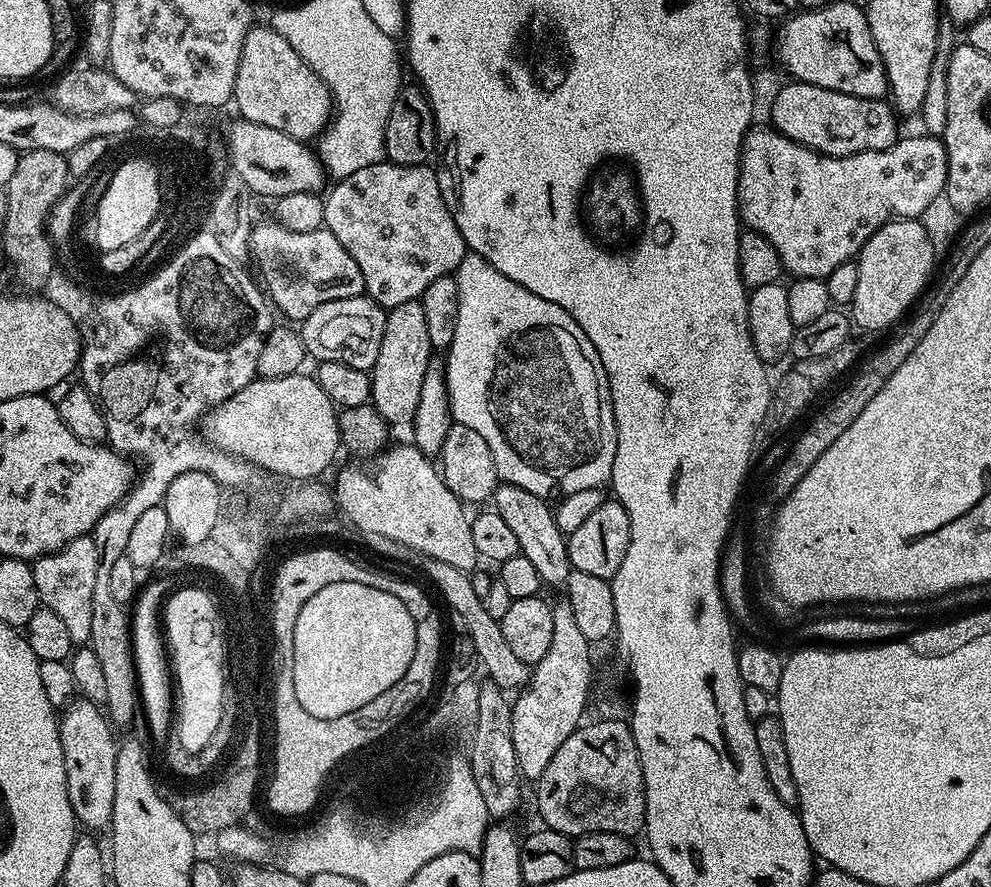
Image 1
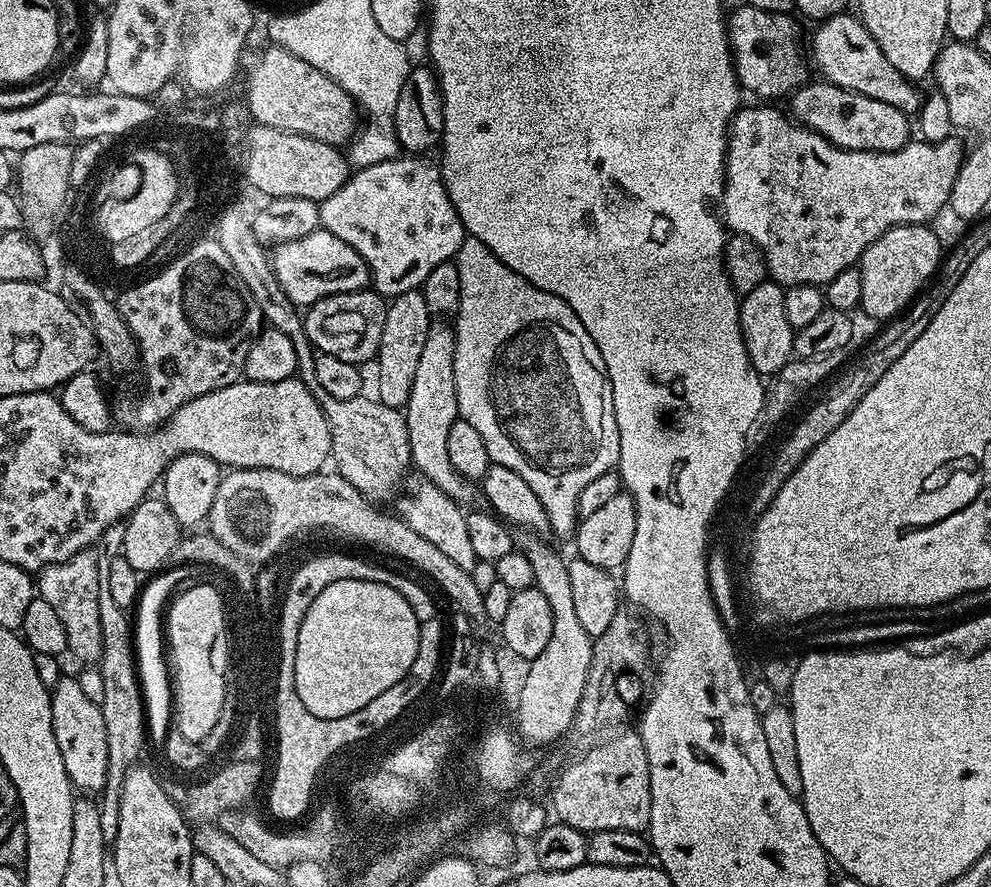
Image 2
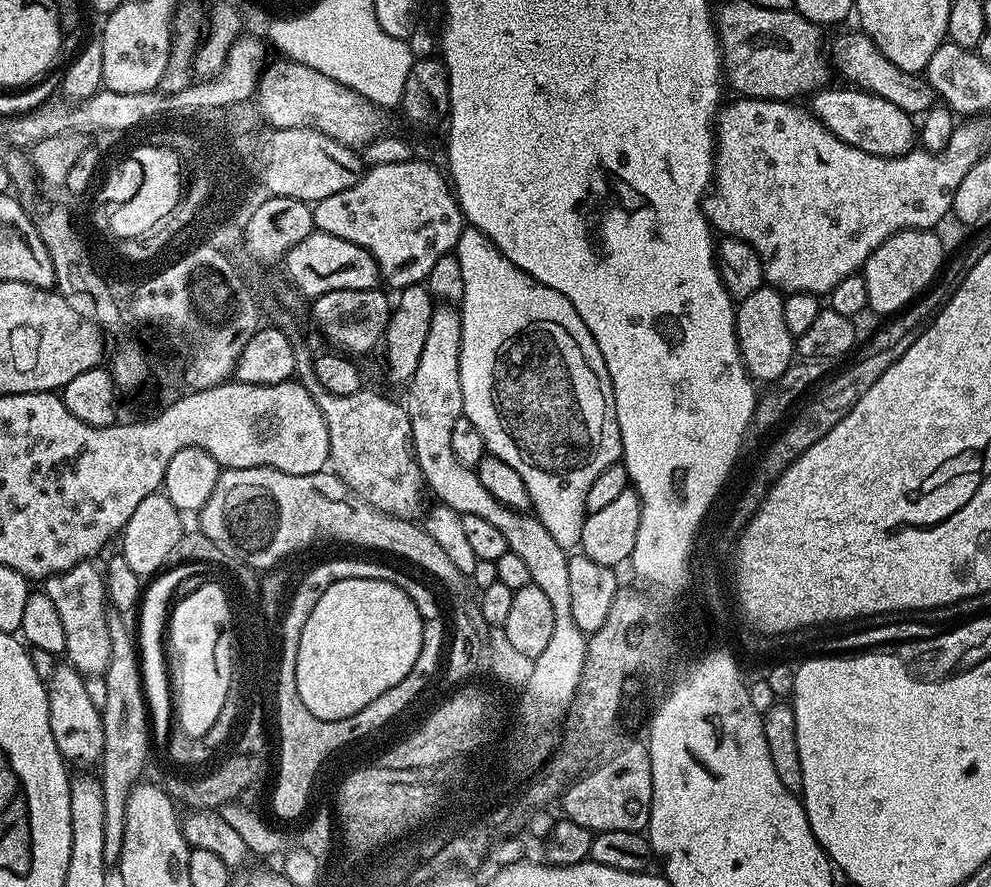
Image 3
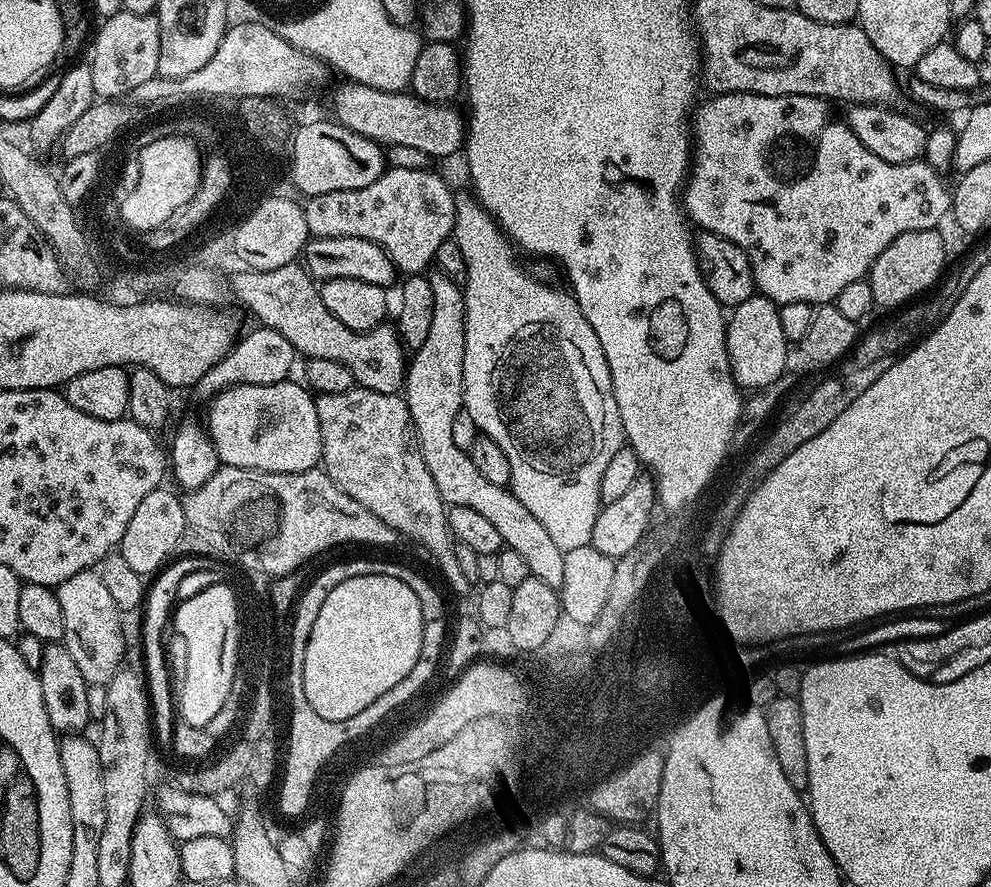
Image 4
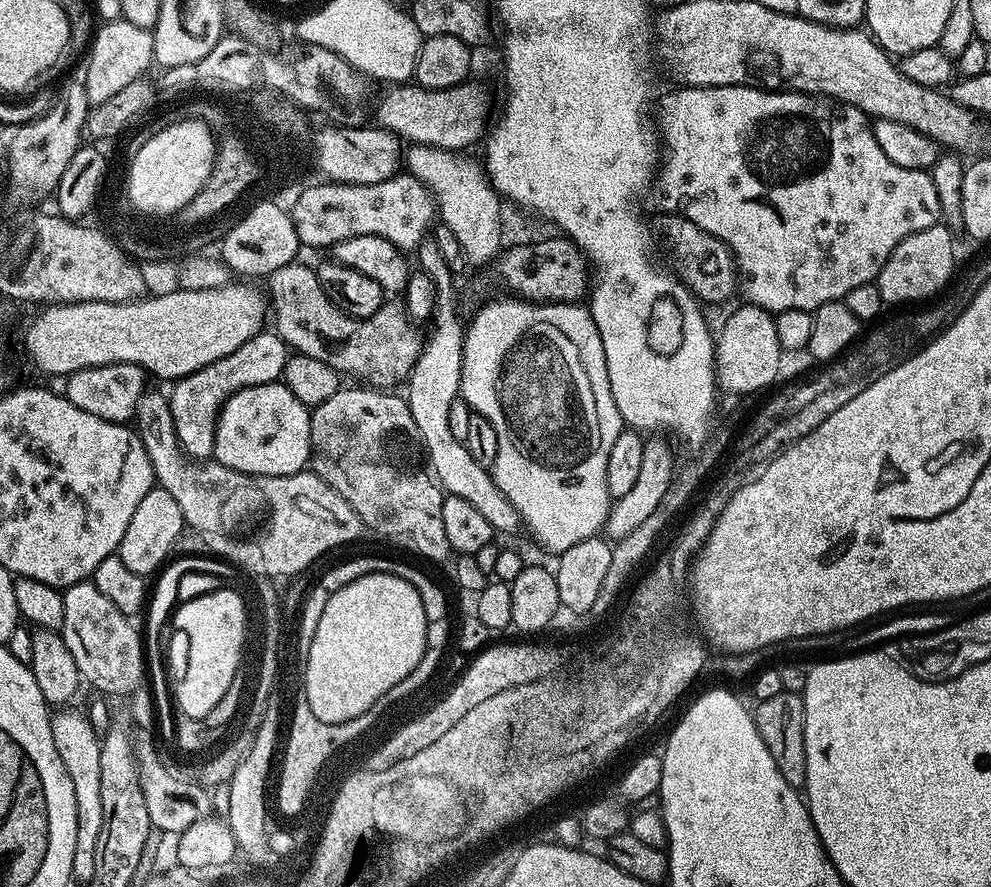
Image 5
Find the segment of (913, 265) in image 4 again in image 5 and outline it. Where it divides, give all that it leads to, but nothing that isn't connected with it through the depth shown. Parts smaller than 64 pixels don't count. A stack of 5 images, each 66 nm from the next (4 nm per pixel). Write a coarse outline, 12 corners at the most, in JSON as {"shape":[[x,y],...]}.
{"shape":[[953,229],[898,242],[874,281],[885,305],[928,302],[953,283]]}

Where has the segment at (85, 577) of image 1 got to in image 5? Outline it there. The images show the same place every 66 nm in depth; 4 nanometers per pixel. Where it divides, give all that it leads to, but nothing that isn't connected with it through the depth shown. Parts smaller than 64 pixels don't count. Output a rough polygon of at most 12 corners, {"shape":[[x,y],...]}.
{"shape":[[91,579],[65,588],[62,635],[109,697],[146,680],[141,633]]}

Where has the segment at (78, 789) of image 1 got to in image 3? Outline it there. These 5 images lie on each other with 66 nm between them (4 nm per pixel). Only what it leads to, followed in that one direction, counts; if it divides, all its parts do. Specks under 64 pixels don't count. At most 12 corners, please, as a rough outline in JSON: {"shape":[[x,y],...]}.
{"shape":[[67,662],[46,681],[52,743],[65,761],[95,765],[102,712]]}

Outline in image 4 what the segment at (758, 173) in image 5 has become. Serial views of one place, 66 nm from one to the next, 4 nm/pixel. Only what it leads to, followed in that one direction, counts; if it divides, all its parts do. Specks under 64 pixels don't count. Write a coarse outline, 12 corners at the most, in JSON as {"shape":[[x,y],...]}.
{"shape":[[819,96],[690,120],[687,219],[777,306],[831,304],[952,207]]}

